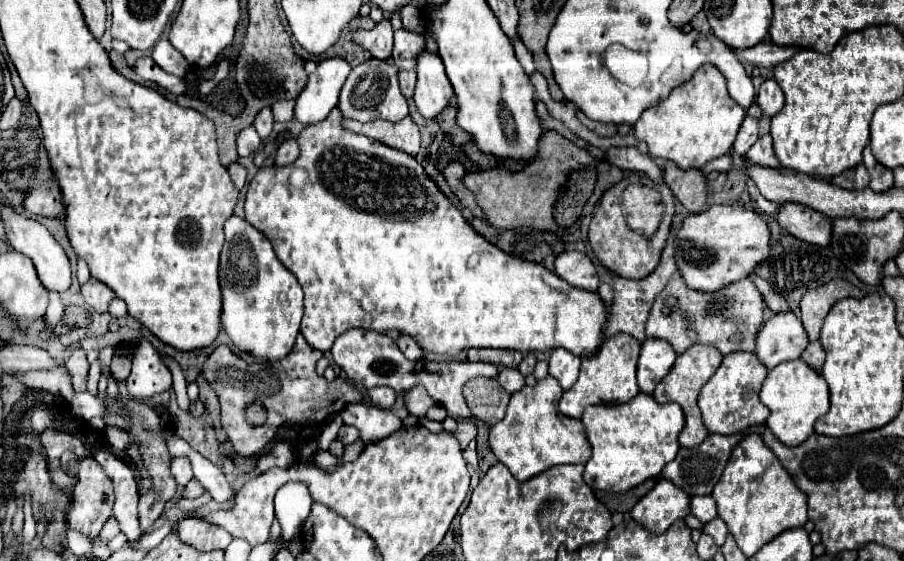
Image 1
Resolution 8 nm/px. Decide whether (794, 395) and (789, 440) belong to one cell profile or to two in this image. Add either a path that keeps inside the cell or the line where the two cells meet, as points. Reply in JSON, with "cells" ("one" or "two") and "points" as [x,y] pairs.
{"cells":"one","points":[[791,418]]}

